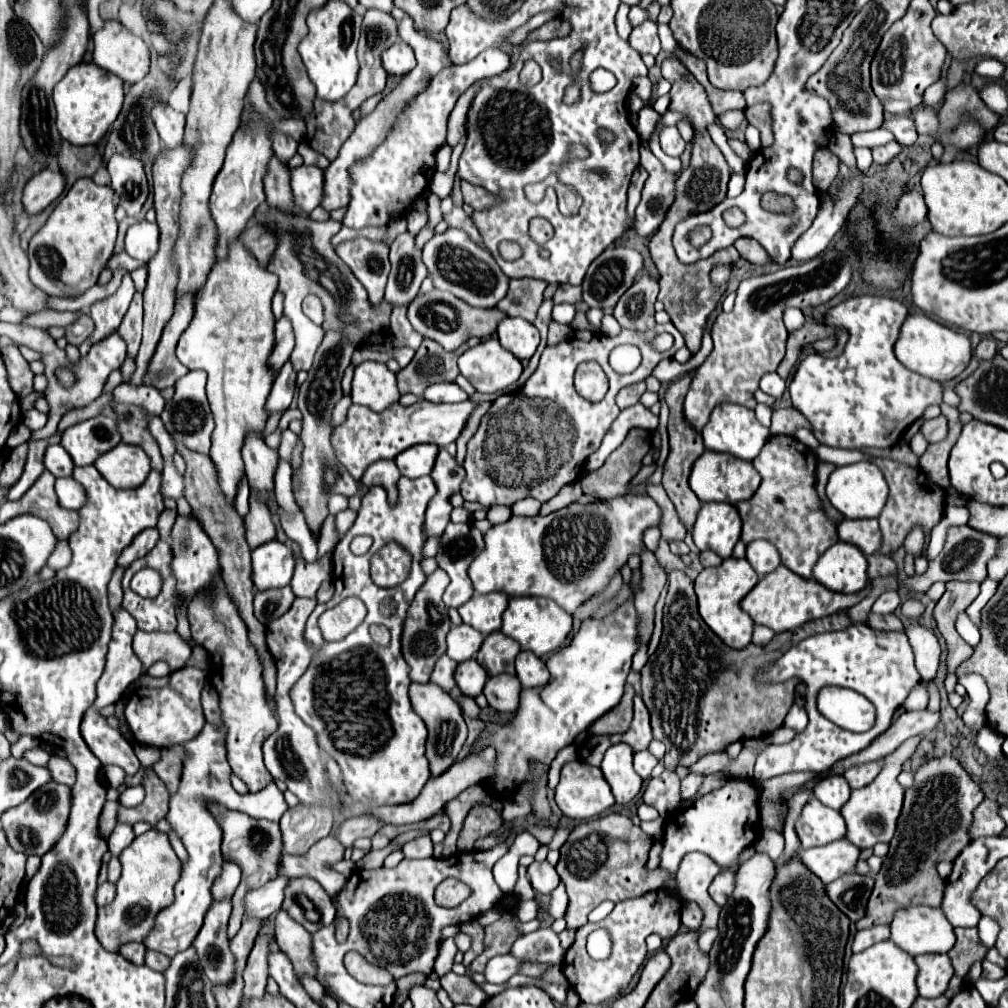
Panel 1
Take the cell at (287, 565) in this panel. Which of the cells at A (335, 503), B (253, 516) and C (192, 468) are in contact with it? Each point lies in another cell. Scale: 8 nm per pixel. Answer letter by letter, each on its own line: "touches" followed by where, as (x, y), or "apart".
A: apart
B: touches (263, 543)
C: touches (251, 571)

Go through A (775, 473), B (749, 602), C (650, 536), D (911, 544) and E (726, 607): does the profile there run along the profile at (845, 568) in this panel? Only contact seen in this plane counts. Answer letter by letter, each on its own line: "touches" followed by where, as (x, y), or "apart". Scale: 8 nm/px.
A: touches (819, 557)
B: touches (838, 591)
C: apart
D: apart
E: apart

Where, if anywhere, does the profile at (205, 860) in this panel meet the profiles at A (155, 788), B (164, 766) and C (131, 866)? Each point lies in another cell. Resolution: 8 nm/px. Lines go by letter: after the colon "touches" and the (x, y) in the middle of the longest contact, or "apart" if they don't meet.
A: touches (168, 807)
B: touches (182, 768)
C: touches (168, 905)

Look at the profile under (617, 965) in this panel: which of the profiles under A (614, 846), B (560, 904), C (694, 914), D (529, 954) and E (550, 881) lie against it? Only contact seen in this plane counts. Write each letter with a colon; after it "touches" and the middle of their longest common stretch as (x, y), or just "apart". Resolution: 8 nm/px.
A: touches (639, 896)
B: apart
C: touches (680, 912)
D: touches (564, 957)
E: apart

